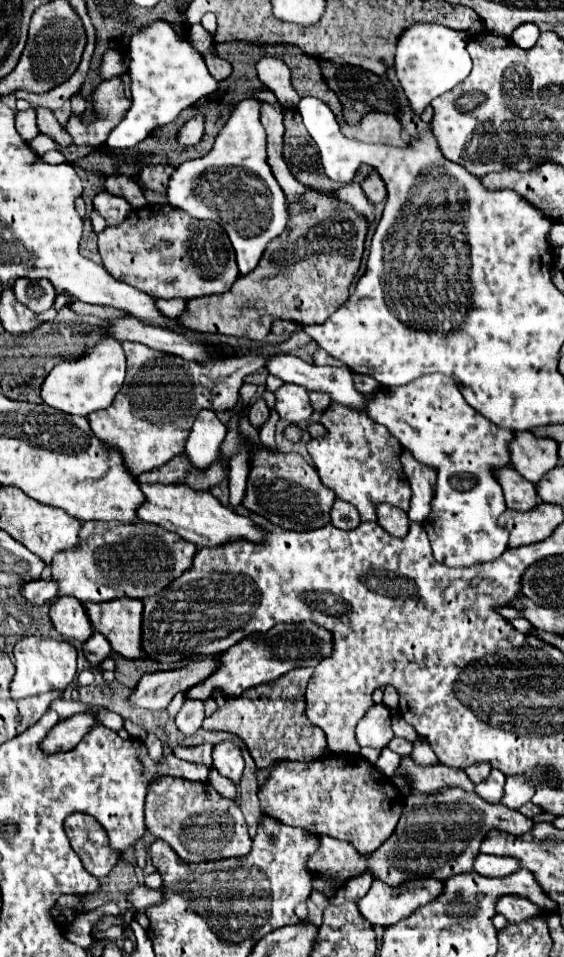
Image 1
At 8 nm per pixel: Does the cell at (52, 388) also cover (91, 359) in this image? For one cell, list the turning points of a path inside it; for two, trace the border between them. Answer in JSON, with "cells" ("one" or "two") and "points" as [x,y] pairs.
{"cells":"one","points":[[71,372]]}

